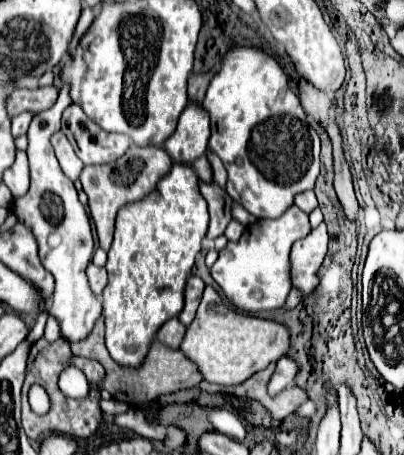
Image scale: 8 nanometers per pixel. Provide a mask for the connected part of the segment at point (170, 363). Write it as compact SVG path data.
M99 318L95 322L95 330L83 342L69 342L69 346L71 346L73 356L87 356L87 358L101 362L101 366L105 368L105 378L103 378L101 386L107 392L111 392L111 396L119 402L127 402L127 404L153 402L161 394L171 394L171 392L177 392L177 390L183 390L183 388L195 388L203 380L197 366L191 364L181 350L173 350L169 346L163 346L159 340L153 340L151 350L147 352L147 358L143 360L143 366L137 366L137 368L117 366L115 360L109 356L109 352L105 348L103 318Z

